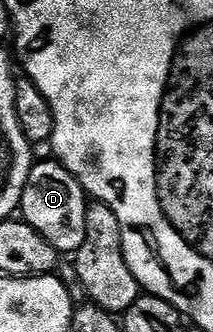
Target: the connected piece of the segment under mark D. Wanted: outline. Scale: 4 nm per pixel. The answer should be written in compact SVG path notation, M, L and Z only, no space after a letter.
M36 161L30 171L30 179L26 183L26 191L20 200L19 216L46 243L50 243L61 255L75 255L86 239L86 211L90 198L84 188L66 171L66 167L59 161Z

